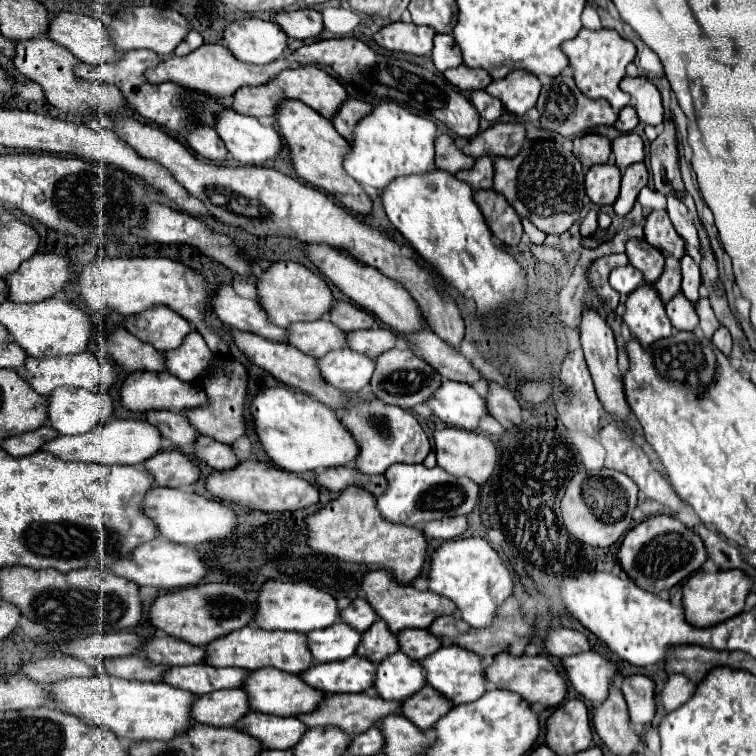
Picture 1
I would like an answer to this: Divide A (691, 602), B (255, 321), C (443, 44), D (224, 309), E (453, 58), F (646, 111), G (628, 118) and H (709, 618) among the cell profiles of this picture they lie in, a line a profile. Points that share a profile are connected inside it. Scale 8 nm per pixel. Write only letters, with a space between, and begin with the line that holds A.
A H
B D
C E
F
G

